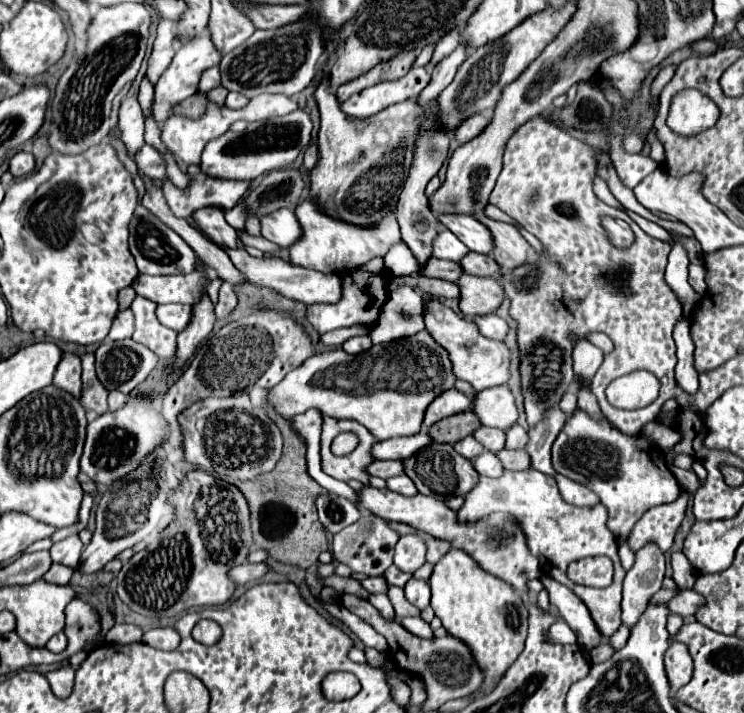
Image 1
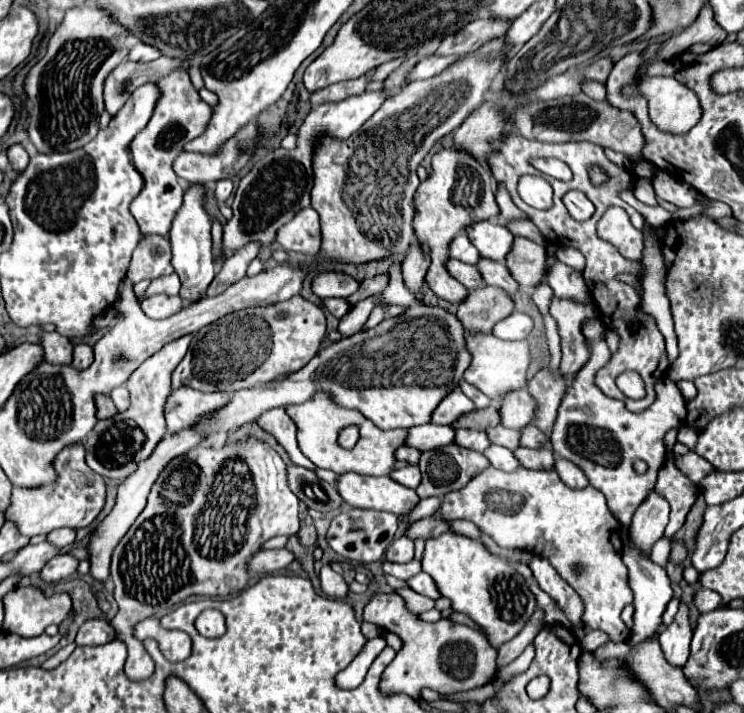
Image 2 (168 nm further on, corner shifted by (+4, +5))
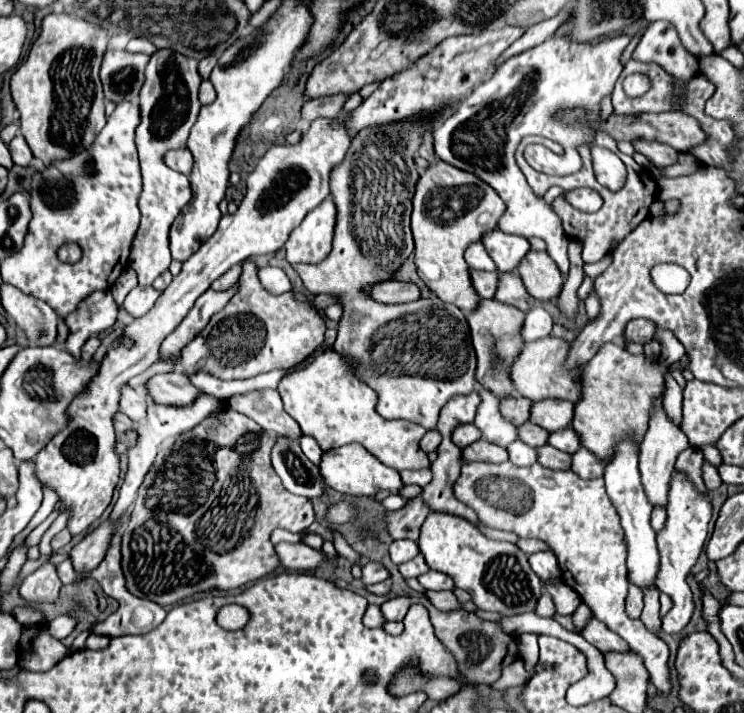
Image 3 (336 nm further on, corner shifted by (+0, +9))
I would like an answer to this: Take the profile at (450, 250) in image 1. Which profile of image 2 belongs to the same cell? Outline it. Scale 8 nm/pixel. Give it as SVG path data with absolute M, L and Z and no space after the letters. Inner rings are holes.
M458 234L458 236L450 242L448 250L450 250L450 258L462 260L462 262L466 262L466 264L476 264L478 258L480 258L478 250L472 246L472 242L466 238L466 234Z

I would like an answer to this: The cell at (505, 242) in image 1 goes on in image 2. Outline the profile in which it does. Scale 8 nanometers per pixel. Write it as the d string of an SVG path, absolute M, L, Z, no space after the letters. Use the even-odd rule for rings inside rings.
M514 236L514 244L506 256L506 268L514 280L524 288L536 286L544 278L544 266L546 248L524 236Z

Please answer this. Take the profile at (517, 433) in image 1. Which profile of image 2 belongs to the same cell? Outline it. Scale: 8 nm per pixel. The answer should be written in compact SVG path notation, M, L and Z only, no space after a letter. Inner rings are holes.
M528 424L520 430L520 446L526 448L540 448L542 446L542 432L536 430L536 426Z

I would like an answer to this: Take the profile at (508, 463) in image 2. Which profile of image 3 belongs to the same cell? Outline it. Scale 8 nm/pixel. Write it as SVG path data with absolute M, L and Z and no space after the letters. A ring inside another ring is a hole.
M522 440L512 442L508 446L508 454L510 454L510 462L514 462L516 466L530 466L530 464L534 464L538 460L536 448L524 444Z

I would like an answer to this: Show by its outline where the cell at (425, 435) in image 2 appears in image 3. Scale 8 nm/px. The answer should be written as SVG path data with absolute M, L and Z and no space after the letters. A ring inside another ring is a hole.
M474 424L458 426L458 430L454 430L454 444L458 444L460 448L466 448L466 446L478 442L480 438L482 438L482 434Z

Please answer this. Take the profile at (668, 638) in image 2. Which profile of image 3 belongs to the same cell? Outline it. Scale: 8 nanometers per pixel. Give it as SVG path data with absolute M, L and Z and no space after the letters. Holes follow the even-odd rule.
M674 470L670 476L670 488L668 488L668 504L666 504L668 518L664 522L664 528L656 534L658 542L658 554L660 554L660 566L656 574L656 588L660 592L666 592L672 598L672 608L670 612L662 618L662 628L668 634L680 632L692 618L694 612L694 602L692 602L692 592L686 582L690 568L696 564L706 536L708 536L708 522L712 518L712 502L708 492L700 492L694 482L680 470Z

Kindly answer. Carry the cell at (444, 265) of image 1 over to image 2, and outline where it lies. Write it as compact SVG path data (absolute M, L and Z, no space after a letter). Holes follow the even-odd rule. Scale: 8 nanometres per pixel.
M450 258L446 264L446 270L450 272L452 278L456 278L460 284L464 284L468 290L474 290L478 288L482 282L482 276L478 274L478 268L476 266L470 266L470 264L464 264L464 262L458 262L454 258Z

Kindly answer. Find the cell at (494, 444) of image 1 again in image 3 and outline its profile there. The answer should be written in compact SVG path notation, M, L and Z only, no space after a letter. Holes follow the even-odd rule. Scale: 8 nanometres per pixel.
M532 422L518 426L518 438L522 442L526 442L528 446L534 446L534 448L548 444L548 434L550 434L548 430L544 430L544 428L540 428L538 424L532 424Z

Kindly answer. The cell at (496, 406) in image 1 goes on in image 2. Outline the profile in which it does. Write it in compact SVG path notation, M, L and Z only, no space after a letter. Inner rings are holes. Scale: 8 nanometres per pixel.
M512 390L502 396L500 400L500 420L502 426L520 430L522 426L530 424L530 418L534 418L534 400L530 398L528 390Z

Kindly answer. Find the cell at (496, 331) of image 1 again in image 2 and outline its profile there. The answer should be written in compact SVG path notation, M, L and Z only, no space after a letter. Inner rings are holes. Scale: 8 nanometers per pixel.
M512 312L508 318L494 324L492 334L502 340L524 340L530 330L532 330L530 316L520 314L520 312Z

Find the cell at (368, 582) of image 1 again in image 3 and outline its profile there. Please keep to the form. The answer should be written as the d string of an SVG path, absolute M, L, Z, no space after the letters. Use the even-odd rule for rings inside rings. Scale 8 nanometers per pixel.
M368 562L364 568L362 568L362 582L366 586L370 584L376 584L376 582L384 582L386 578L390 578L390 572L384 568L384 564L380 562Z

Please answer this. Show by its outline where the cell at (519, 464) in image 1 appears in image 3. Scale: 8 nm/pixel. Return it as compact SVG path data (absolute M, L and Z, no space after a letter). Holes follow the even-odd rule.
M542 446L538 448L538 462L546 468L552 468L552 470L568 470L568 452L562 452L554 446Z

